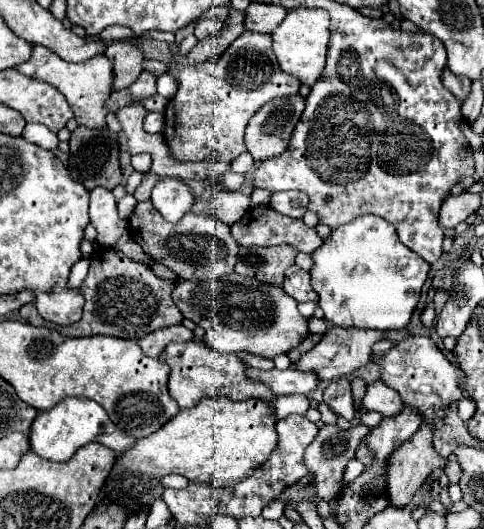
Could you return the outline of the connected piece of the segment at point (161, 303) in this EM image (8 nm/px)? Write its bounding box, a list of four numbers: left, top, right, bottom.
[19,247,183,339]

